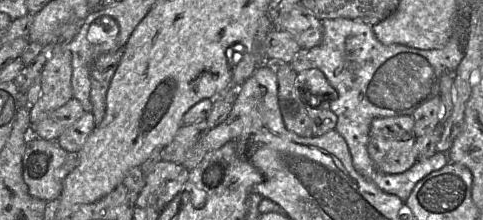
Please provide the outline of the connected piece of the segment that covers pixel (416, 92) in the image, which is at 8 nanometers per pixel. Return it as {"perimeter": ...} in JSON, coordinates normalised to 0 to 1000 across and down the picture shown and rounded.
{"perimeter":[[[723,82],[673,86],[673,91],[667,91],[667,105],[669,105],[669,136],[671,136],[667,186],[660,205],[634,227],[634,264],[638,268],[638,277],[644,282],[642,309],[656,305],[658,314],[663,314],[675,345],[685,391],[700,423],[700,441],[687,455],[681,473],[683,495],[698,527],[696,591],[712,627],[714,645],[720,659],[720,673],[723,673],[723,686],[729,714],[731,755],[735,759],[737,777],[743,791],[747,791],[752,805],[756,805],[758,814],[772,827],[795,873],[824,891],[839,923],[843,905],[847,900],[853,864],[863,841],[863,832],[867,832],[874,814],[878,814],[882,800],[886,800],[894,782],[907,777],[915,768],[921,750],[928,745],[930,727],[928,727],[925,695],[903,695],[892,718],[886,718],[874,732],[863,732],[861,745],[855,750],[847,773],[834,786],[828,786],[828,791],[810,791],[807,795],[807,791],[789,786],[787,777],[778,768],[762,695],[762,636],[764,636],[766,568],[776,536],[853,523],[857,505],[867,482],[872,482],[876,468],[880,468],[882,459],[890,455],[892,445],[901,436],[911,432],[911,368],[913,368],[915,345],[921,332],[942,332],[950,291],[954,286],[954,277],[959,273],[963,255],[961,214],[963,214],[967,159],[961,173],[959,159],[950,159],[942,150],[936,159],[936,168],[930,177],[930,186],[923,195],[919,214],[909,218],[909,223],[872,227],[872,223],[851,218],[851,214],[843,214],[843,209],[828,205],[828,200],[795,205],[776,164],[768,114],[762,114],[762,109],[756,109],[743,95],[733,95]]]}

